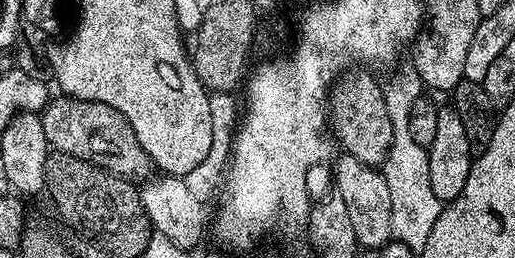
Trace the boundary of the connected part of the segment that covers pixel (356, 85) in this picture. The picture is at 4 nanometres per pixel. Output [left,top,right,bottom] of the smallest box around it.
[327,71,393,169]

